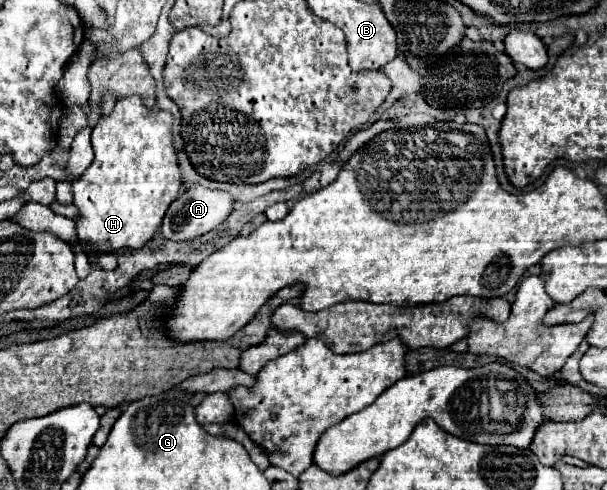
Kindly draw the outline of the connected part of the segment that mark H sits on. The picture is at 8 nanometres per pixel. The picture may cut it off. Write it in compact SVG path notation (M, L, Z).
M138 96L116 102L114 112L92 130L94 160L80 180L71 183L74 204L80 210L78 238L92 252L144 246L158 232L162 218L176 200L182 178L172 134L174 116L166 110L146 108Z

